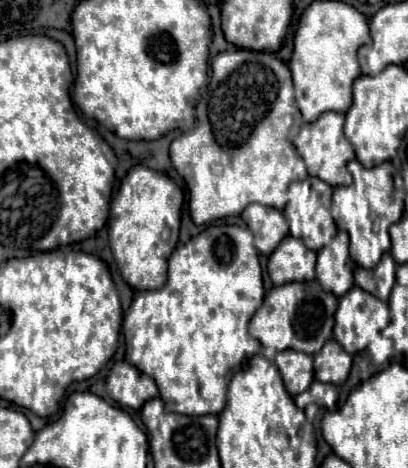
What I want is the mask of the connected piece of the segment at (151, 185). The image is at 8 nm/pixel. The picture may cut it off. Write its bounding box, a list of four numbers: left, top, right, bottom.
[107,165,183,289]

